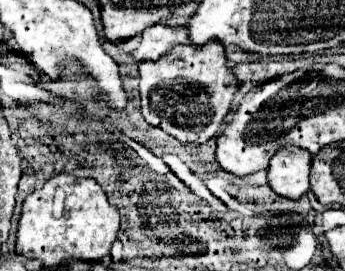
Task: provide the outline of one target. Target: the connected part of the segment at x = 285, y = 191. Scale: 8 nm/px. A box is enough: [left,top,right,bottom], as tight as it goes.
[268,146,310,200]

